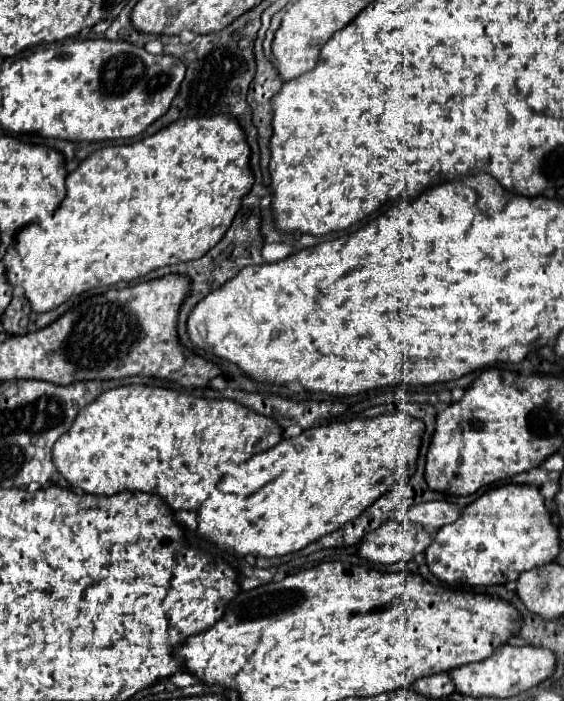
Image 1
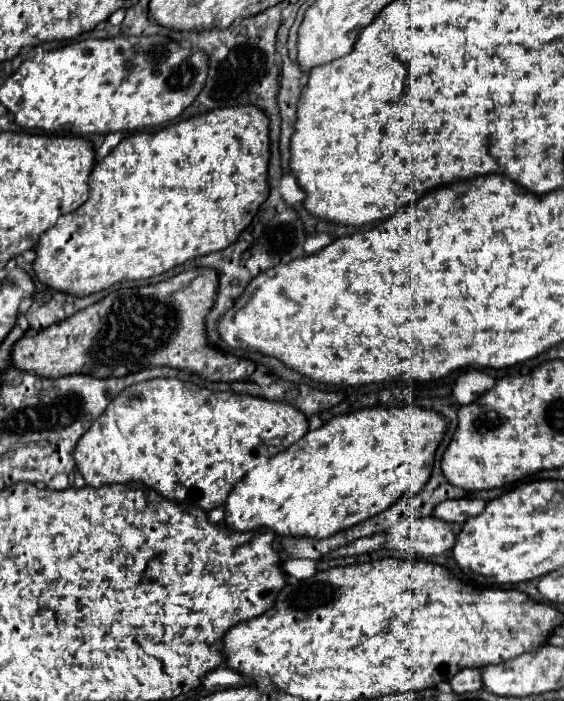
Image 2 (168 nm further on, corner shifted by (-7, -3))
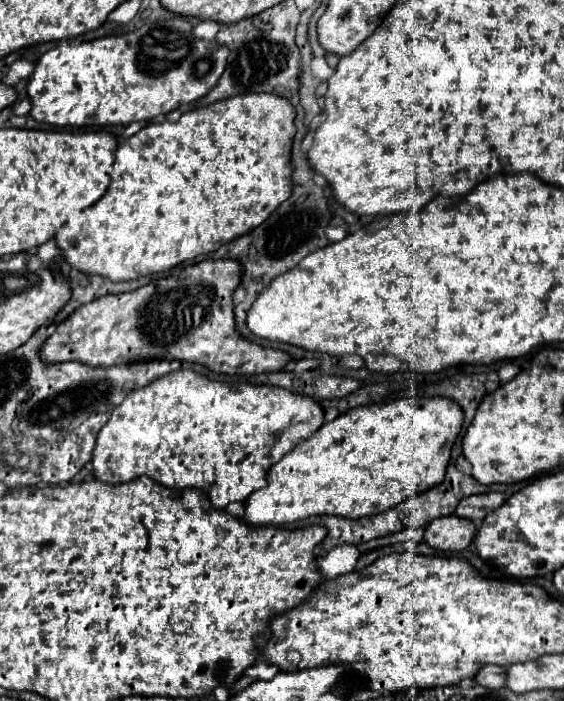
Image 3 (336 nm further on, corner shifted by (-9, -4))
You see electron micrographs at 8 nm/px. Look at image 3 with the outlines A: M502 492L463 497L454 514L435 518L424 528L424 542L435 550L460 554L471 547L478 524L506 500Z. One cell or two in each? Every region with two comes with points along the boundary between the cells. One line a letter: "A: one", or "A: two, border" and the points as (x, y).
A: two, border (454, 515), (473, 520), (477, 524)

